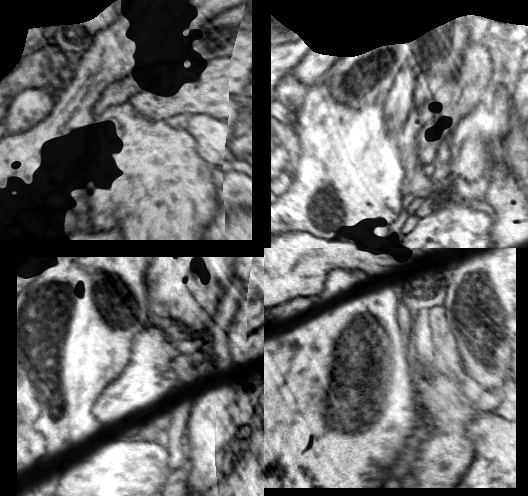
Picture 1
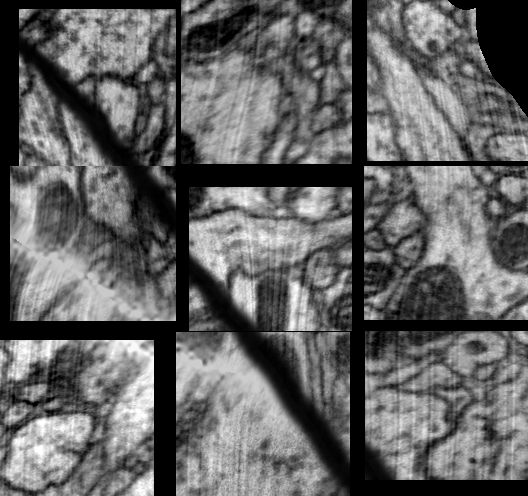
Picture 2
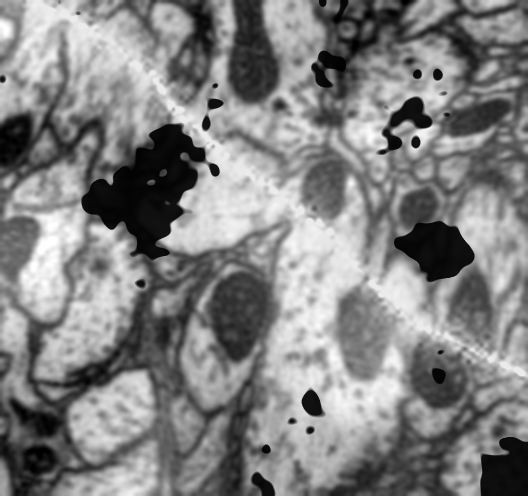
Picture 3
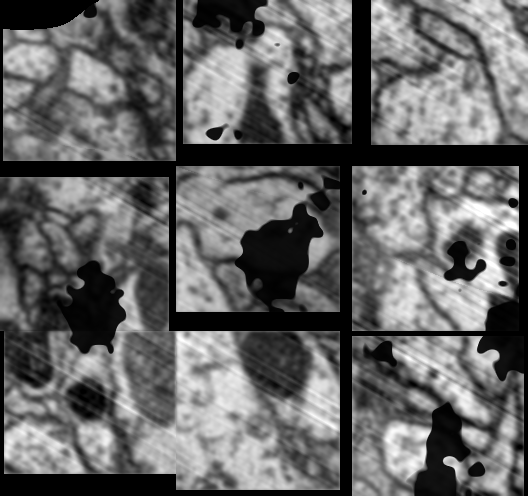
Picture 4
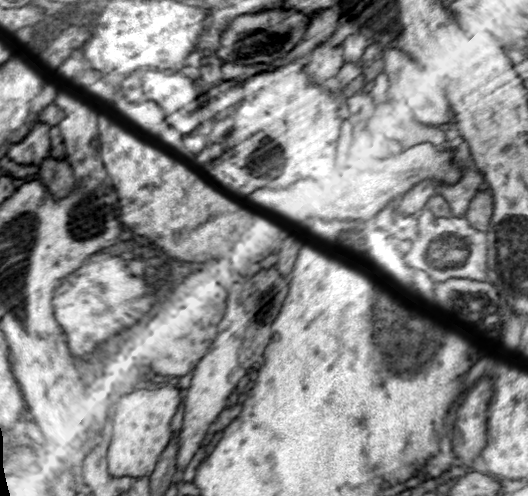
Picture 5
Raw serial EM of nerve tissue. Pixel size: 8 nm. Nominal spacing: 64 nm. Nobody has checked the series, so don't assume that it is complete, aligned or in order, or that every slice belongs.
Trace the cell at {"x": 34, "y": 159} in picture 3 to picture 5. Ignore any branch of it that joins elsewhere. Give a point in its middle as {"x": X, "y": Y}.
{"x": 60, "y": 179}

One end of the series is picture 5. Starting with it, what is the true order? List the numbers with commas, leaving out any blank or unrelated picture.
5, 2, 1, 4, 3

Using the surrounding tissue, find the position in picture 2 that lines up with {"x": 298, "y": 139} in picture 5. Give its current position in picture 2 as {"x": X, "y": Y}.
{"x": 211, "y": 147}

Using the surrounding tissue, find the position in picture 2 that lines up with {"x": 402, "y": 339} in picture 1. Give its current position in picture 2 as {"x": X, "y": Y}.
{"x": 307, "y": 352}

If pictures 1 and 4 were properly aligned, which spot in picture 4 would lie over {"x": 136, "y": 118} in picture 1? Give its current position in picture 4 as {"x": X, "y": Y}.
{"x": 440, "y": 72}

